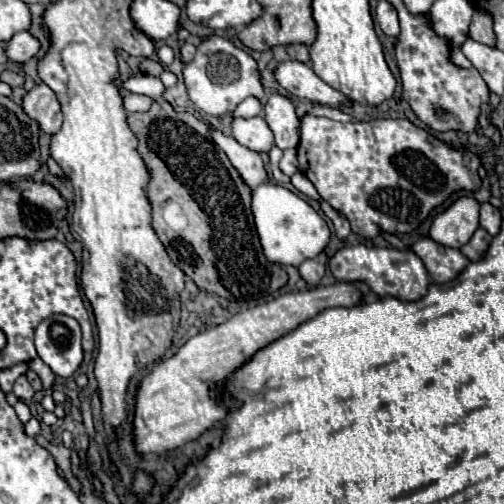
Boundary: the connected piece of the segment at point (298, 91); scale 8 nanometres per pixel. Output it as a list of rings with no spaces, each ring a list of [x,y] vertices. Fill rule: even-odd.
[[[286,60],[278,64],[276,68],[276,80],[278,84],[290,92],[296,98],[306,98],[316,104],[326,104],[326,106],[350,106],[352,102],[338,90],[330,88],[326,82],[322,82],[312,68],[308,68],[302,62],[296,60]]]

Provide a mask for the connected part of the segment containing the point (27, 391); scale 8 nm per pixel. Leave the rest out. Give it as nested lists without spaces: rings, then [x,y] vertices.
[[[20,376],[18,380],[16,380],[16,384],[14,384],[14,390],[12,390],[20,400],[24,400],[26,404],[30,404],[30,400],[34,400],[34,396],[36,396],[36,392],[32,390],[32,386],[28,384],[28,380],[26,380],[26,376]]]

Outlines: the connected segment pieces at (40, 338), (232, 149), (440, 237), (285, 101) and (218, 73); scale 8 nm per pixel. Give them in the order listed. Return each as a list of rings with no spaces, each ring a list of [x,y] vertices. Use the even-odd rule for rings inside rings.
[[[52,314],[38,324],[34,342],[38,356],[56,376],[68,378],[80,368],[84,352],[80,346],[80,324],[74,318]]]
[[[212,128],[212,134],[214,134],[214,142],[218,142],[218,146],[226,152],[232,166],[238,170],[238,174],[242,176],[242,180],[246,182],[246,186],[250,190],[258,188],[264,182],[268,182],[268,174],[264,170],[260,154],[244,148],[230,134],[224,134],[218,128]]]
[[[468,196],[458,198],[448,210],[438,214],[430,228],[430,238],[442,246],[460,250],[478,230],[480,204]]]
[[[272,94],[264,106],[264,120],[276,136],[276,146],[280,150],[298,146],[298,116],[290,98],[282,94]]]
[[[212,36],[198,46],[196,56],[184,66],[184,84],[188,88],[190,100],[206,114],[214,118],[222,118],[228,112],[234,112],[236,106],[248,98],[262,98],[264,88],[260,84],[260,72],[254,58],[246,52],[236,48],[230,40],[222,36]]]

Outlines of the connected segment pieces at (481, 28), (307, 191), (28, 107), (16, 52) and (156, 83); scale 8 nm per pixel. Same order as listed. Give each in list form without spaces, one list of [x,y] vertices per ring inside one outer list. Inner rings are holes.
[[[476,12],[472,16],[472,24],[470,24],[470,38],[480,42],[480,44],[486,44],[486,46],[494,46],[496,42],[496,34],[492,30],[492,18],[484,12]]]
[[[296,172],[291,177],[291,183],[300,193],[312,198],[317,202],[322,200],[314,185],[310,182],[310,180],[308,180],[308,178],[306,178],[306,176],[304,176],[304,174],[302,174],[302,172]]]
[[[36,84],[22,96],[22,110],[40,126],[44,134],[56,134],[60,130],[60,106],[54,92],[46,84]]]
[[[18,32],[6,42],[4,54],[8,56],[8,60],[22,64],[22,62],[30,60],[38,52],[38,48],[40,48],[40,44],[36,38],[32,38],[28,32]]]
[[[148,74],[128,78],[122,84],[122,88],[128,90],[128,92],[134,92],[134,94],[146,94],[146,96],[152,96],[152,98],[162,98],[162,94],[164,94],[164,84],[160,82],[160,78],[148,76]]]

